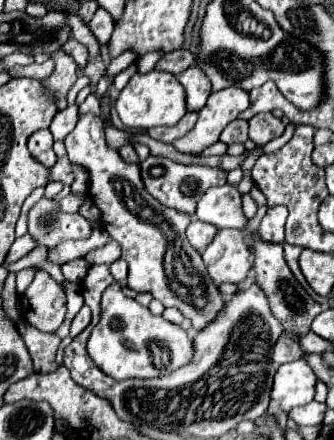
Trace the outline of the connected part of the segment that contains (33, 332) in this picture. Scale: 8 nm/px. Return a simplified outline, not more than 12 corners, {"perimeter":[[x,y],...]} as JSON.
{"perimeter":[[24,319],[17,330],[37,373],[57,369],[61,337],[41,332]]}

